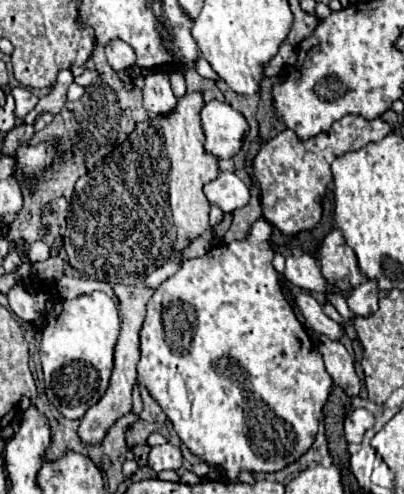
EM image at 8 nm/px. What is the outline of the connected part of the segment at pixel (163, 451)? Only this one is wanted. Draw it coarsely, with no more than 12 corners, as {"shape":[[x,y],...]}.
{"shape":[[167,442],[151,448],[149,466],[155,472],[179,470],[181,450]]}

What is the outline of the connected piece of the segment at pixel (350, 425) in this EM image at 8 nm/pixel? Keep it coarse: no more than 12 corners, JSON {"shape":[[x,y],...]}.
{"shape":[[355,408],[345,418],[347,442],[361,442],[375,416]]}

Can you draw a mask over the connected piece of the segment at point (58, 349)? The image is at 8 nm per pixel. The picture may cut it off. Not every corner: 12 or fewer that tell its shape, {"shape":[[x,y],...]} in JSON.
{"shape":[[63,300],[43,326],[45,394],[65,418],[101,400],[119,316]]}

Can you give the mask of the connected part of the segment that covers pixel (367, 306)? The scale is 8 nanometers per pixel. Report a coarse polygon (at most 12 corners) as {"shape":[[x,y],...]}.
{"shape":[[365,280],[351,290],[347,304],[359,316],[377,312],[379,288]]}

